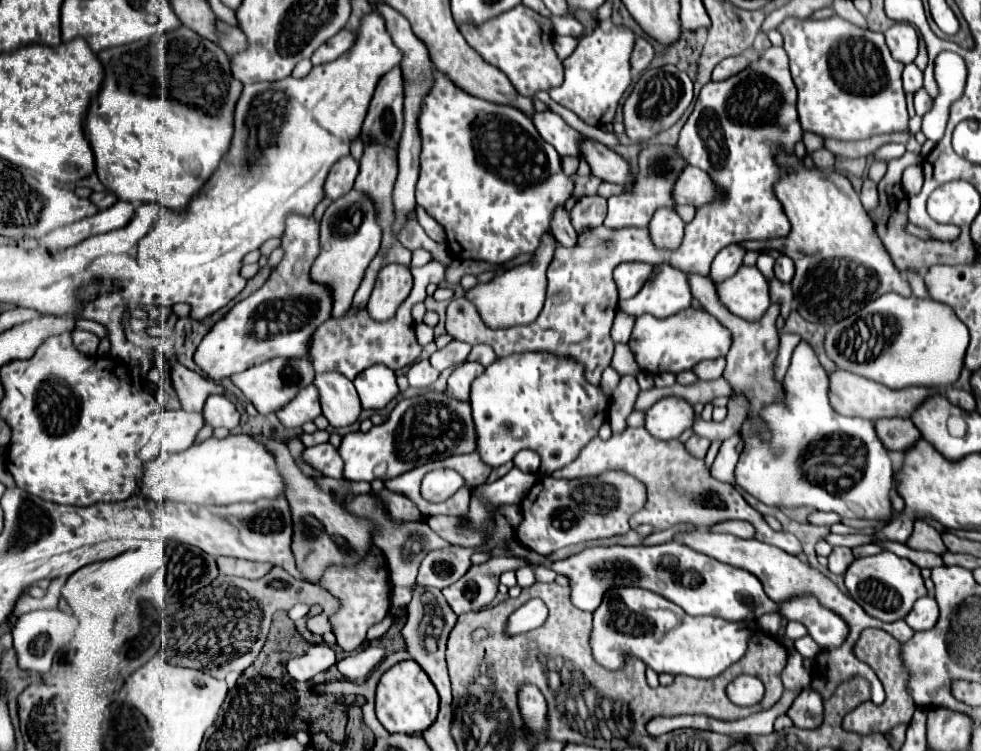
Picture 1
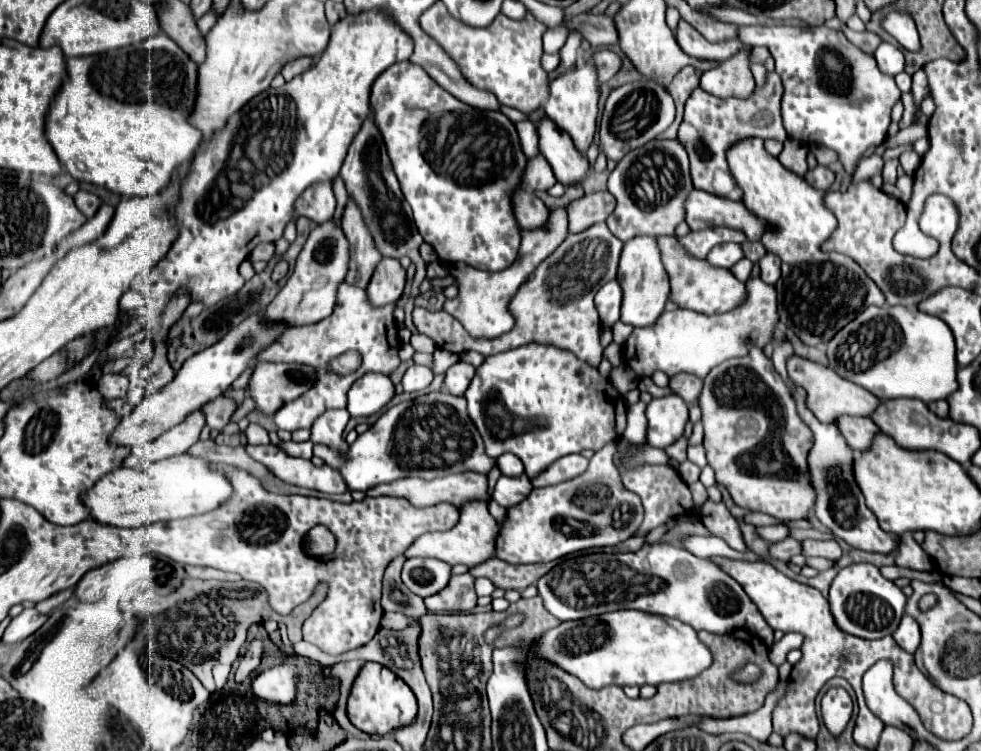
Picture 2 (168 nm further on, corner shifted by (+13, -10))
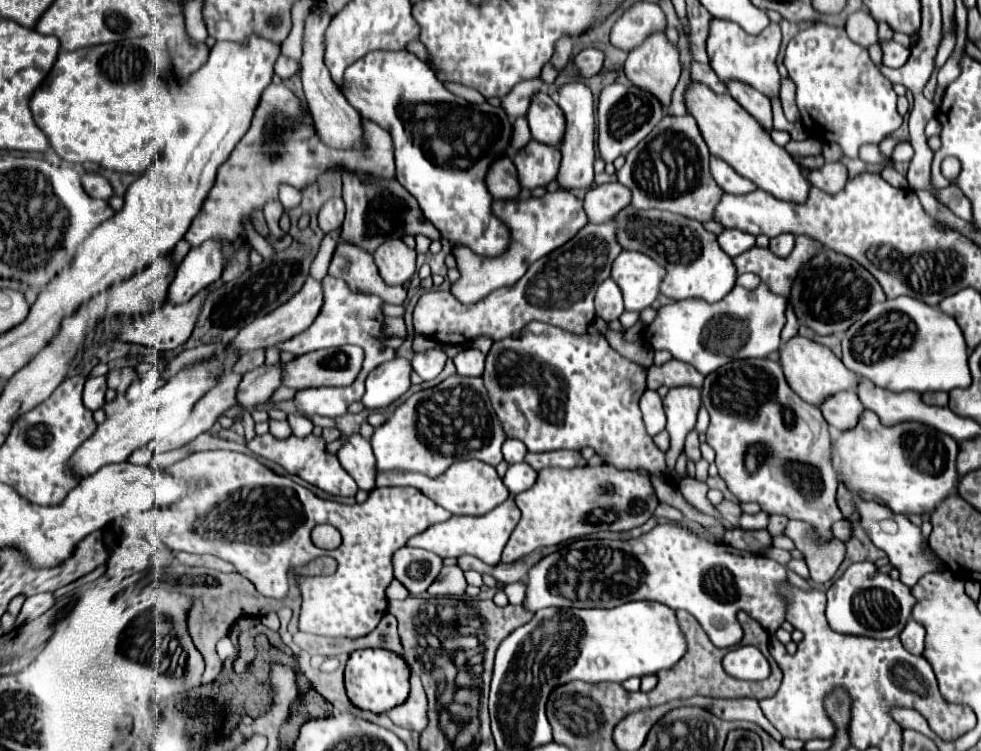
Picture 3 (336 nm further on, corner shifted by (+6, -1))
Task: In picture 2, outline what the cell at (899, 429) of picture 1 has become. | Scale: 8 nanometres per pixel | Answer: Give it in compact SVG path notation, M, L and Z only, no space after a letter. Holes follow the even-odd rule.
M840 416L836 418L834 424L846 438L848 446L858 452L870 448L872 438L878 434L878 426L870 418L864 418L864 416Z

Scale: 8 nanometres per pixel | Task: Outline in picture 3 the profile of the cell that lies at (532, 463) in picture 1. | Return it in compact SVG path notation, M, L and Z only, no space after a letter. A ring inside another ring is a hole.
M507 439L503 443L503 457L509 465L521 463L525 459L525 455L527 455L527 447L519 439Z

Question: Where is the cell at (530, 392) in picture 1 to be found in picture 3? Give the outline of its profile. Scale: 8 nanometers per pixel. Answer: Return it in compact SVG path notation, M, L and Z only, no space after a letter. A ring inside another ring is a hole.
M529 323L519 337L495 341L487 353L483 383L489 391L489 401L507 437L515 437L527 445L531 453L555 449L593 447L607 463L619 469L647 469L653 475L665 475L665 453L659 451L653 439L645 433L639 399L645 387L645 371L613 351L601 335L573 335L545 323Z

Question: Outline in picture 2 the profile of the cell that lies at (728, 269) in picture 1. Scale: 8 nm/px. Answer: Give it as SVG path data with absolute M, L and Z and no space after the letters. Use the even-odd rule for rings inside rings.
M726 242L726 244L718 244L708 252L708 262L718 266L718 268L732 268L738 260L744 258L742 246L736 242Z

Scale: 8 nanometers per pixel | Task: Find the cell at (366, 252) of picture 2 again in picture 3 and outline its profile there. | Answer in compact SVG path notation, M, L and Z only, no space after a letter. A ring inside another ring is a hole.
M341 241L337 245L333 253L333 261L329 265L329 275L345 279L353 291L379 295L385 303L391 305L403 305L407 299L407 291L389 287L381 279L373 255L363 247L357 247L355 243Z

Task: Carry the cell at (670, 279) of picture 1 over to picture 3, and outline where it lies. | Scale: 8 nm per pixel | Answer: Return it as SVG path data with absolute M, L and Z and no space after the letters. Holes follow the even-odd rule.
M621 251L613 263L611 279L621 287L625 311L643 311L651 307L659 295L665 267L657 265L641 251Z

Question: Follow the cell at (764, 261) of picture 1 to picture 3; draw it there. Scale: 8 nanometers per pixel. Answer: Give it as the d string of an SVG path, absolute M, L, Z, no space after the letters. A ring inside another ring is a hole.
M765 283L755 289L737 285L729 295L725 295L725 299L713 305L703 299L683 299L661 307L653 323L645 327L643 341L655 351L665 349L675 359L709 375L733 359L767 357L777 351L781 343L779 335L785 325L785 309L787 299L769 291Z

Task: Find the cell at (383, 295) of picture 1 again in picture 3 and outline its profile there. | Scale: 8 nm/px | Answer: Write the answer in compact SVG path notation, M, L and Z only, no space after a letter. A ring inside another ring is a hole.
M401 239L385 241L373 253L373 257L379 267L379 275L387 285L405 285L417 271L415 251L409 249Z

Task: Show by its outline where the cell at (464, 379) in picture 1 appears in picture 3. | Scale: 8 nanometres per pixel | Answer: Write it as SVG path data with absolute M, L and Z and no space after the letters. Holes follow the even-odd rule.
M463 349L455 359L457 373L463 377L481 377L485 355L477 349Z

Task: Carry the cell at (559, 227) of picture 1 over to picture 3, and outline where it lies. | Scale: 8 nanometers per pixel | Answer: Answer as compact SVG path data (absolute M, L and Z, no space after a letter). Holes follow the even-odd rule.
M509 157L497 159L487 173L487 187L495 199L515 199L521 193L517 169Z

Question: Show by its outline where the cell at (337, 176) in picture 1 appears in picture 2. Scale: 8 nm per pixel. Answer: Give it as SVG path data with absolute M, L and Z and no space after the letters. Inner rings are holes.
M314 184L310 186L296 202L294 212L298 216L306 216L314 220L316 224L324 224L334 216L336 210L336 198L332 192L332 184Z

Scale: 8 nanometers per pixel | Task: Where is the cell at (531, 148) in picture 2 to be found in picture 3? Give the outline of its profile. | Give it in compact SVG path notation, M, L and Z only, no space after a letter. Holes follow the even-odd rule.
M517 117L515 123L513 123L513 141L511 141L511 147L513 149L521 149L525 147L533 137L531 137L531 131L529 131L529 125L527 125L527 119L525 117Z

